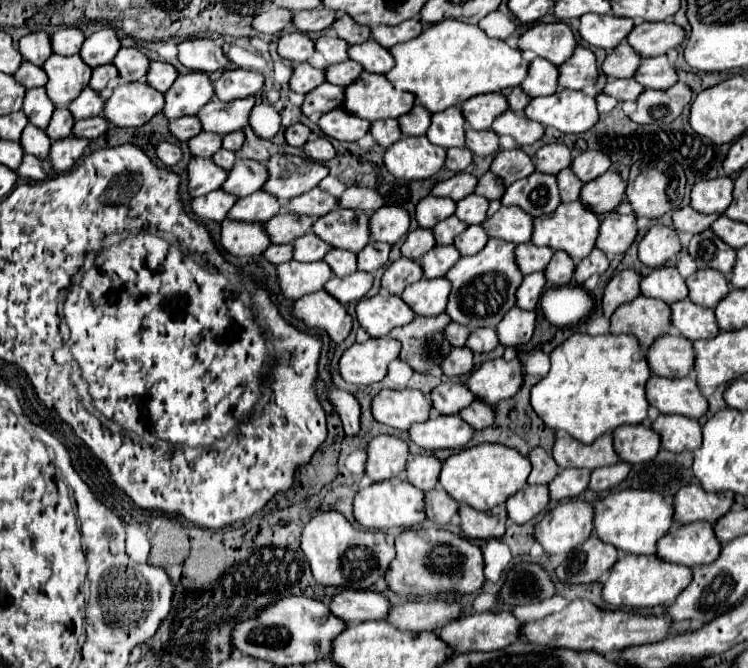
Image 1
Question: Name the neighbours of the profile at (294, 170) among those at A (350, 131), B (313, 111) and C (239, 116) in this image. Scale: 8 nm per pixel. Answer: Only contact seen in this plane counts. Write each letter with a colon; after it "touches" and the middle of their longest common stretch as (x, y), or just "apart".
A: apart
B: apart
C: apart

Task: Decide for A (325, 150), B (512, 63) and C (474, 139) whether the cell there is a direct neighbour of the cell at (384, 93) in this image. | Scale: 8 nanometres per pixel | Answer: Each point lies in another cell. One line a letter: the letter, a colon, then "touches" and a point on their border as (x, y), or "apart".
A: apart
B: touches (398, 89)
C: apart

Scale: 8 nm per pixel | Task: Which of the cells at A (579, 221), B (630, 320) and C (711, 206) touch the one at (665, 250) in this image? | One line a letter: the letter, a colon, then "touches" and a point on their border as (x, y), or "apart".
A: apart
B: apart
C: apart

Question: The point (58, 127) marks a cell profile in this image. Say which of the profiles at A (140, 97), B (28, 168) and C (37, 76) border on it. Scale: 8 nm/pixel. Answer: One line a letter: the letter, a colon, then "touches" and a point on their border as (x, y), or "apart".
A: apart
B: apart
C: apart

